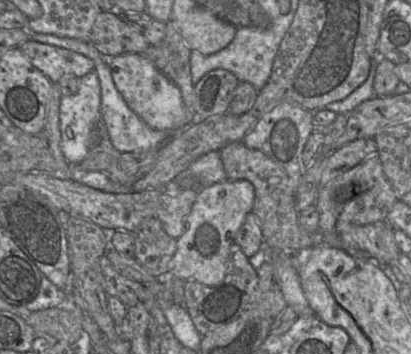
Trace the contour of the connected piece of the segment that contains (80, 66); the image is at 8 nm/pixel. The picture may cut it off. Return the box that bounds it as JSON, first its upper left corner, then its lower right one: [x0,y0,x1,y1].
[19,40,94,83]

